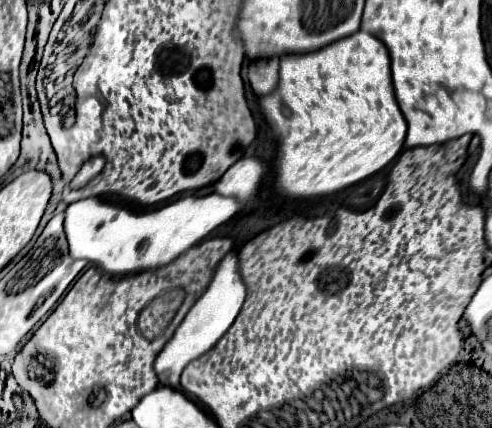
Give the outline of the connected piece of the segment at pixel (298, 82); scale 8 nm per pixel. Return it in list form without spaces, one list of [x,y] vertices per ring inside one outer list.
[[[365,31],[319,51],[283,55],[275,95],[281,101],[277,101],[279,113],[275,113],[273,125],[281,125],[281,133],[277,133],[277,151],[271,163],[259,157],[241,157],[213,185],[217,193],[235,197],[241,209],[255,205],[269,175],[279,195],[325,197],[375,175],[403,151],[407,123],[393,95],[389,51]]]

